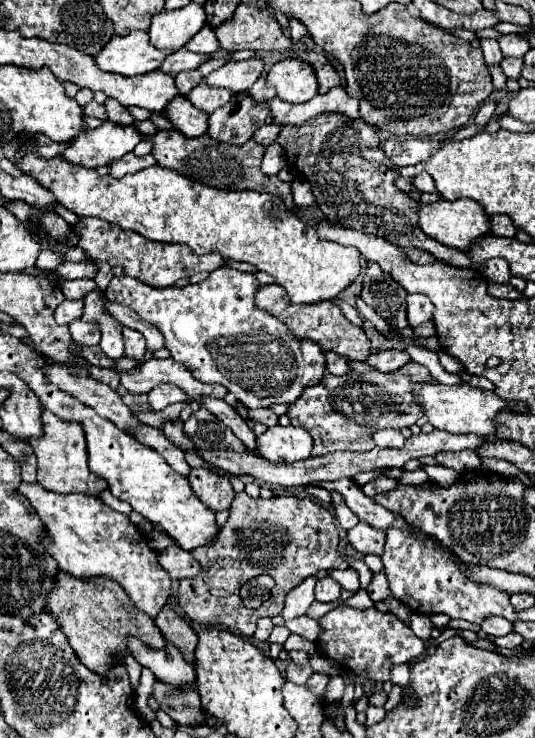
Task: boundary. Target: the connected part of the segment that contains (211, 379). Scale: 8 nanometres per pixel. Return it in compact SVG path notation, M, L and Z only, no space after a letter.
M219 267L211 271L209 277L197 285L189 283L185 287L167 287L167 289L149 287L127 275L113 277L109 287L105 289L105 297L111 303L127 305L141 319L153 323L163 333L165 347L171 351L173 359L187 365L199 381L215 385L219 383L227 387L245 407L259 409L259 407L269 407L273 403L293 403L301 395L303 387L321 381L325 373L325 361L323 361L323 349L317 343L309 339L297 339L279 319L257 309L253 301L253 293L257 287L259 283L251 273L243 273L231 267Z

